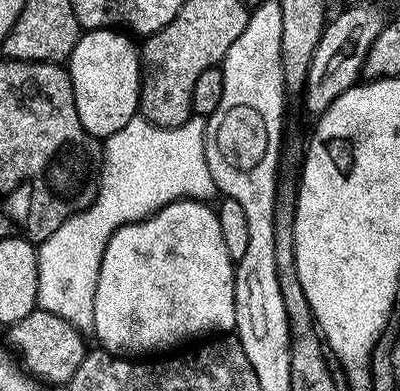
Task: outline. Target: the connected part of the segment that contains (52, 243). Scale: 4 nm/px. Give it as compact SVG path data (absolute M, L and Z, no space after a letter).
M194 114L178 127L157 127L148 123L144 117L134 117L119 129L119 133L111 133L103 143L101 174L97 184L97 196L86 211L73 215L51 237L47 237L37 247L37 268L39 269L39 289L37 290L37 307L47 313L55 313L55 317L63 317L71 326L78 329L89 329L93 326L93 302L95 289L99 281L99 269L103 261L103 253L107 249L107 241L120 227L128 223L138 223L154 215L160 207L169 203L178 203L181 199L208 200L215 188L208 169L207 157L204 156L206 116Z

